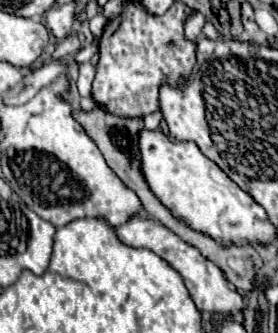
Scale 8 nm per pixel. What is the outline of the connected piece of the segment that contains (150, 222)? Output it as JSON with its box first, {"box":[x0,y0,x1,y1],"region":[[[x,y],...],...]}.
{"box":[116,217,246,316],"region":[[[150,217],[130,219],[128,223],[124,223],[124,227],[116,227],[116,235],[120,235],[120,241],[130,247],[146,247],[146,249],[154,251],[156,255],[166,259],[176,271],[180,271],[180,275],[184,277],[184,283],[186,283],[186,287],[188,287],[188,291],[200,311],[232,316],[238,311],[246,309],[244,295],[238,293],[238,289],[234,289],[230,285],[230,281],[220,271],[220,267],[214,265],[210,259],[206,259],[194,245],[188,245],[176,233],[166,229],[162,223],[158,223]]]}

